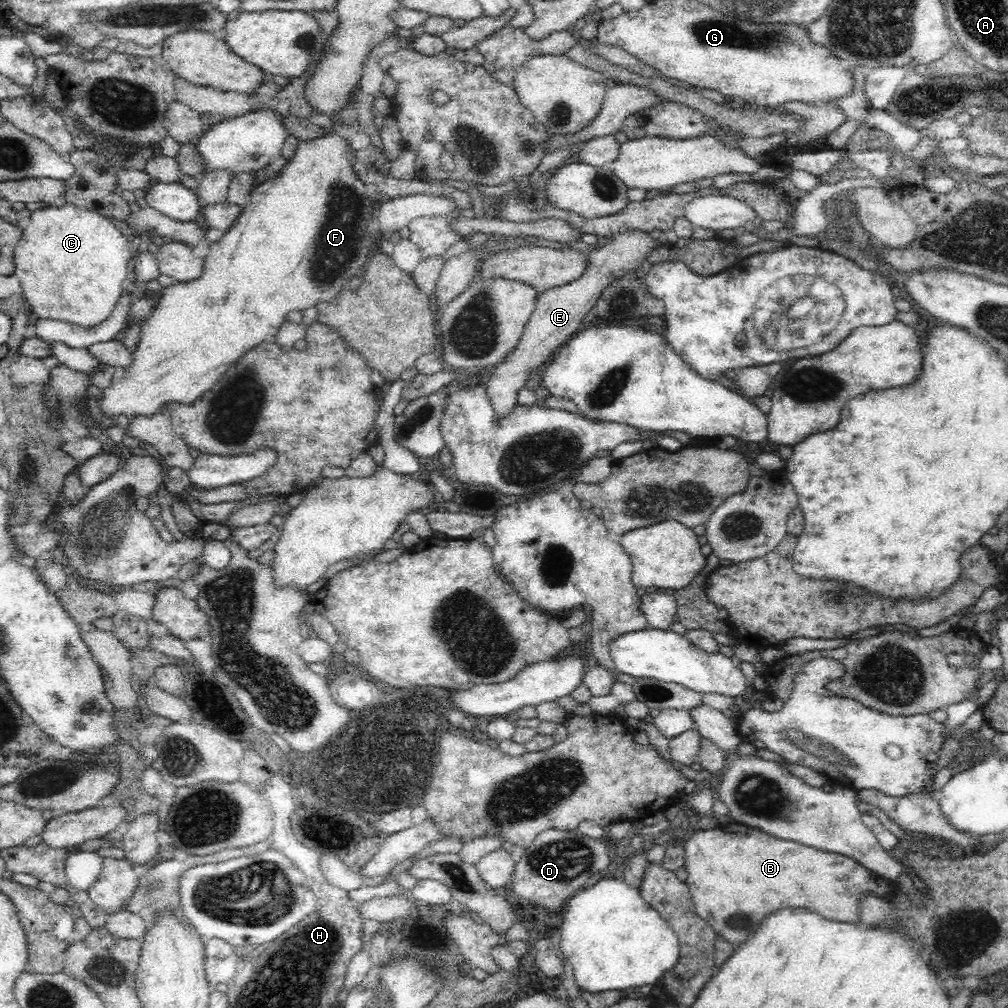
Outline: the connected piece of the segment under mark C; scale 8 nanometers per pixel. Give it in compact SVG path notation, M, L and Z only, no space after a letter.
M53 204L48 208L32 212L31 218L32 223L23 229L22 238L18 241L18 244L15 246L15 251L13 252L13 274L16 275L21 282L21 292L23 292L25 300L28 302L28 310L34 313L38 319L69 322L70 324L77 324L82 328L94 328L94 326L98 326L112 314L118 299L125 292L122 284L124 284L126 276L128 276L128 260L130 259L130 251L128 251L130 241L127 236L120 233L120 230L117 229L108 218L102 217L93 210L82 209L74 204Z

